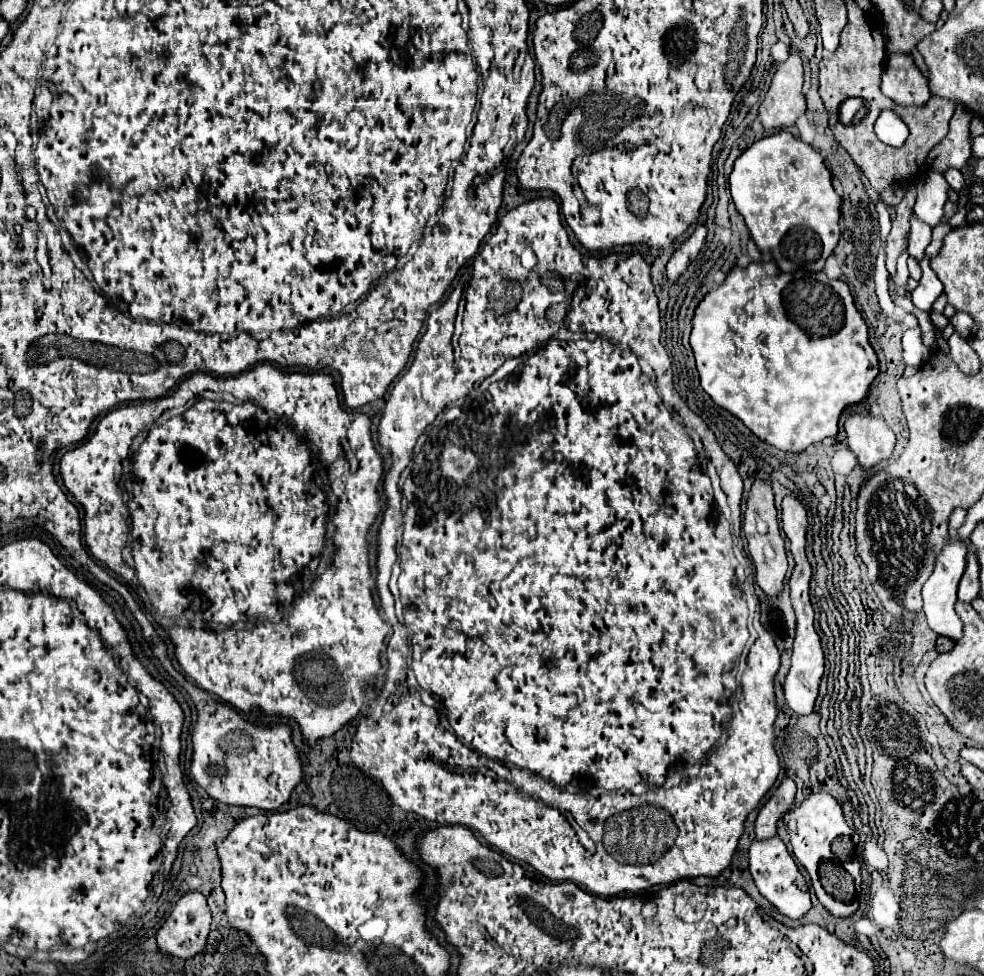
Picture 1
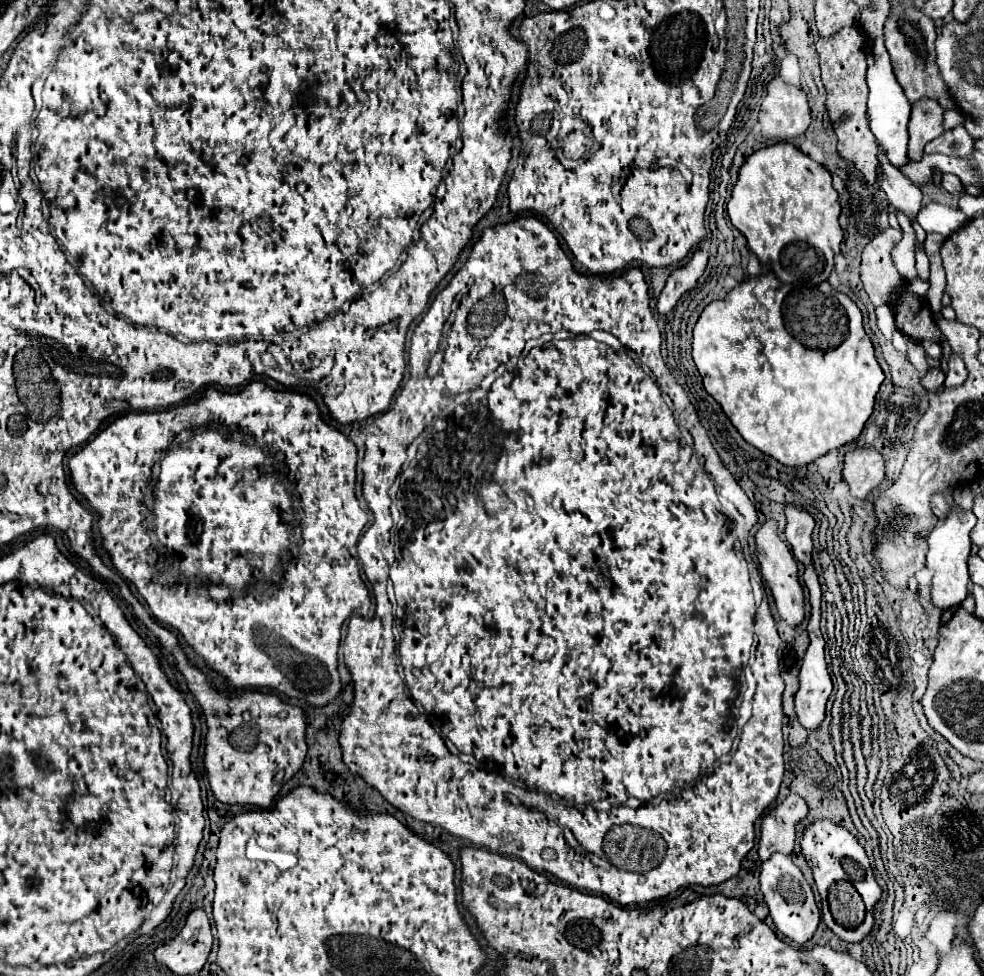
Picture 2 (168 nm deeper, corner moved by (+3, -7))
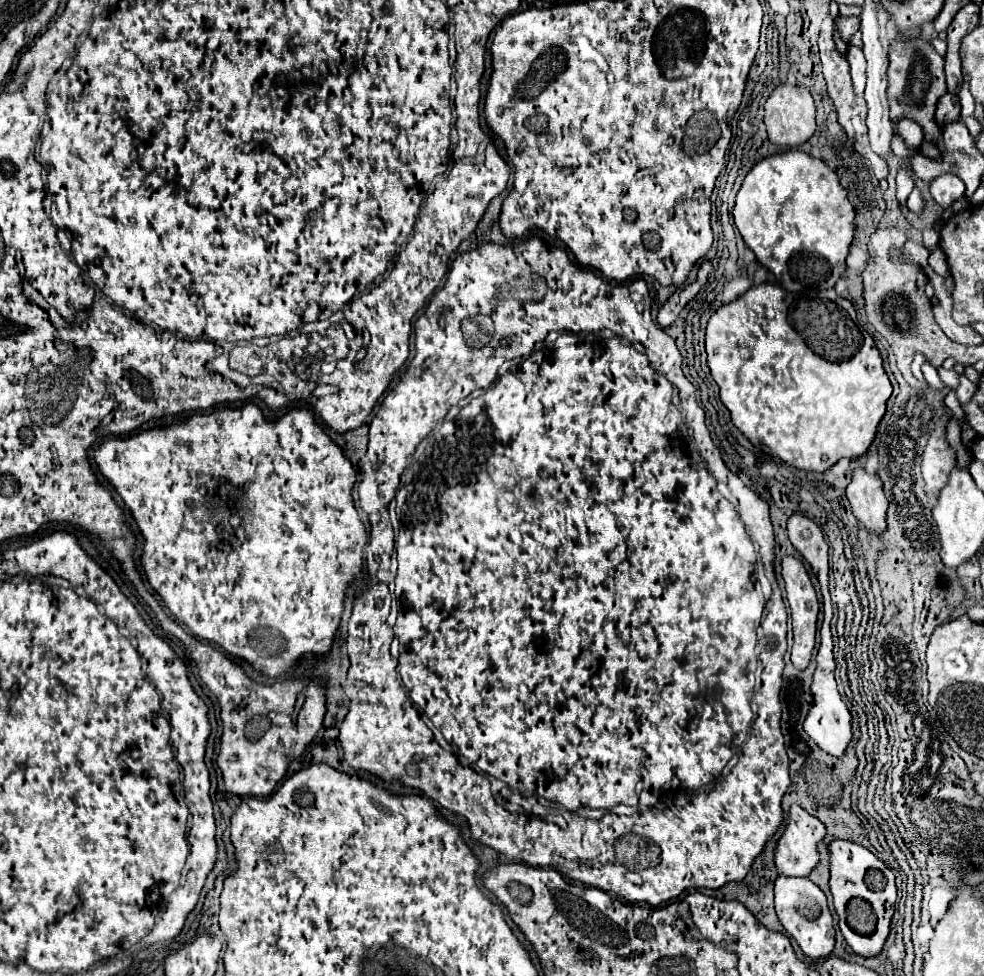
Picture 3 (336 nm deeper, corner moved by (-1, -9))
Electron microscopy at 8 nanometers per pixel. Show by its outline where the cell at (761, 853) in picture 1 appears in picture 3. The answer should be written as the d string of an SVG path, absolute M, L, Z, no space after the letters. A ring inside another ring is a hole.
M779 874L779 878L775 880L775 910L789 936L795 938L807 958L827 958L833 952L835 930L827 906L827 896L809 878L785 878L783 874Z

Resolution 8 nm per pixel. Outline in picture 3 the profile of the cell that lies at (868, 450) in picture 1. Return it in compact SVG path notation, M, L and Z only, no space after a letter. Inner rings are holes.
M857 468L851 484L847 486L847 500L859 524L869 530L869 534L883 534L887 530L887 498L881 488L881 480L875 474L867 474L863 468Z

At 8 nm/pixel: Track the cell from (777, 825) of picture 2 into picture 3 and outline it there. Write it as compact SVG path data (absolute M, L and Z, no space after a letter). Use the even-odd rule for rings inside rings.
M791 806L787 824L775 850L775 864L785 876L809 876L819 864L819 844L825 840L825 824L805 812L801 806Z

